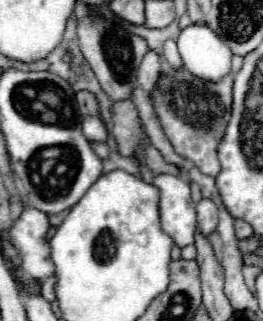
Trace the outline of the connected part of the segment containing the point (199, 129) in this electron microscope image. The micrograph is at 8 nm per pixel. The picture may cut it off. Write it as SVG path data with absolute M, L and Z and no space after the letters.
M186 68L166 70L160 74L152 90L152 106L156 118L174 146L176 154L194 162L194 166L208 174L218 176L220 162L216 148L224 136L232 110L232 76L224 76L220 82L204 82L192 76Z

